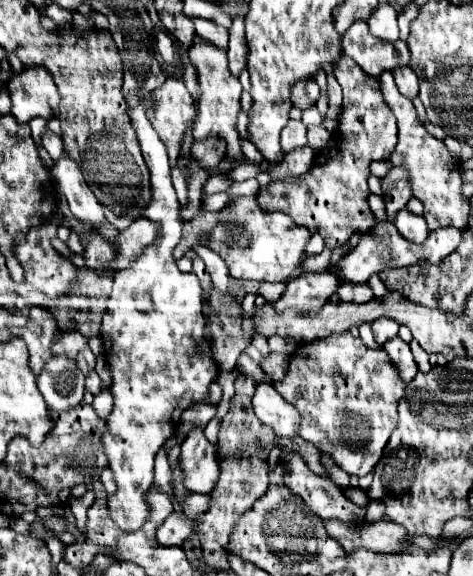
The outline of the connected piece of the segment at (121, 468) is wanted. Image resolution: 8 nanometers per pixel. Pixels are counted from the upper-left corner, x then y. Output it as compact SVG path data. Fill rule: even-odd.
M131 95L127 103L151 175L151 199L143 217L161 225L161 237L157 237L157 241L153 241L153 245L149 245L127 269L115 271L113 291L101 321L105 361L111 367L115 383L115 391L111 385L113 411L105 419L107 429L101 437L117 483L117 491L107 497L107 507L115 525L125 531L141 529L149 517L145 495L153 485L157 449L173 435L173 425L178 425L181 413L193 407L193 397L205 397L205 403L211 405L209 385L215 383L219 375L201 315L199 279L193 273L181 273L171 255L181 239L183 223L179 221L179 201L171 185L167 149L145 115L147 97L149 95Z

